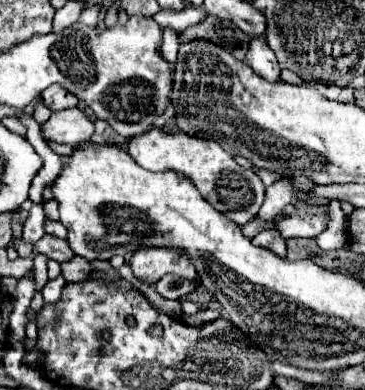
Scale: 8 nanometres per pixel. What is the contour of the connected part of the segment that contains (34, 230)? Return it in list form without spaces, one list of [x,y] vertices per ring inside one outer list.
[[[33,205],[29,211],[29,218],[23,226],[22,238],[31,244],[35,244],[44,234],[45,213],[40,213],[40,205]]]

